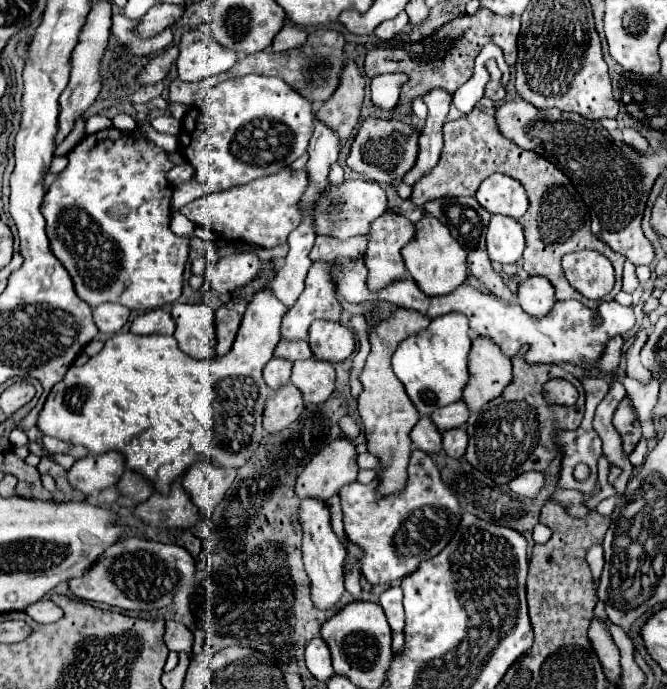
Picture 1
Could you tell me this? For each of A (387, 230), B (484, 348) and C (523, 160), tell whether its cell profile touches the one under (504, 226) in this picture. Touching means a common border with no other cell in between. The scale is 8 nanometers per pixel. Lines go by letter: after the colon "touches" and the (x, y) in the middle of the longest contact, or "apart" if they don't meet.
A: apart
B: apart
C: touches (524, 238)

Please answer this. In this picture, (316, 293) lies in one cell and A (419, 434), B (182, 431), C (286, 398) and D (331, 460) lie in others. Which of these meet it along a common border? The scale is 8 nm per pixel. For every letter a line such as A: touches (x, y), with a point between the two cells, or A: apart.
A: apart
B: touches (281, 323)
C: apart
D: apart

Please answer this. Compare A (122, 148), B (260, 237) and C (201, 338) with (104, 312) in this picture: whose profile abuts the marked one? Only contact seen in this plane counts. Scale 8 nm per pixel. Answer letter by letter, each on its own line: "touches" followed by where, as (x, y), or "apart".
A: touches (114, 302)
B: apart
C: apart

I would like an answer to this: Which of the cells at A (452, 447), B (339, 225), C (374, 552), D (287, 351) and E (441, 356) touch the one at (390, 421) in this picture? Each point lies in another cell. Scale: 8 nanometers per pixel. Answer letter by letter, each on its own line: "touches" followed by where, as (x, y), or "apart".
A: apart
B: apart
C: touches (405, 481)
D: apart
E: touches (396, 375)

